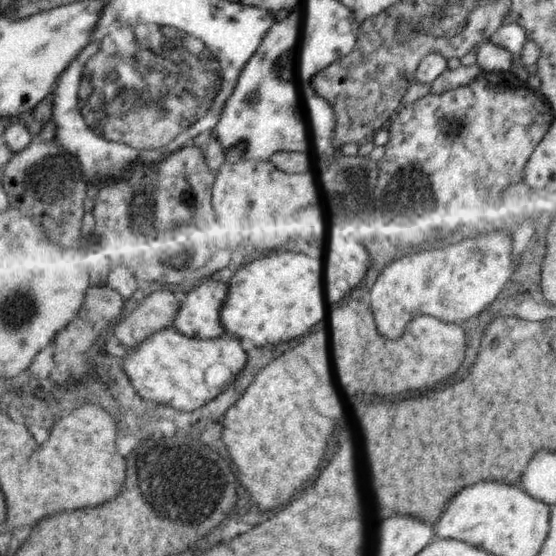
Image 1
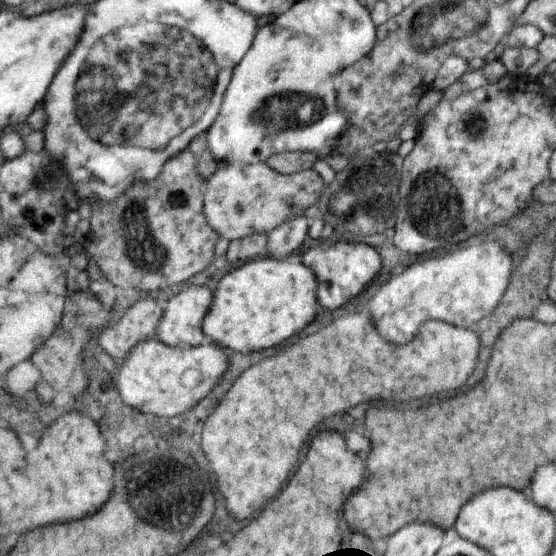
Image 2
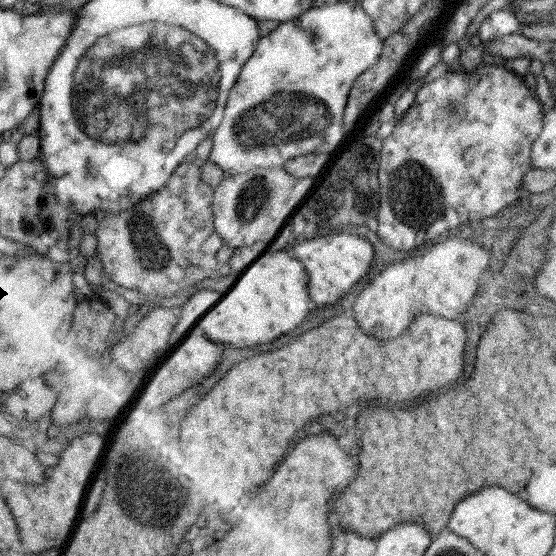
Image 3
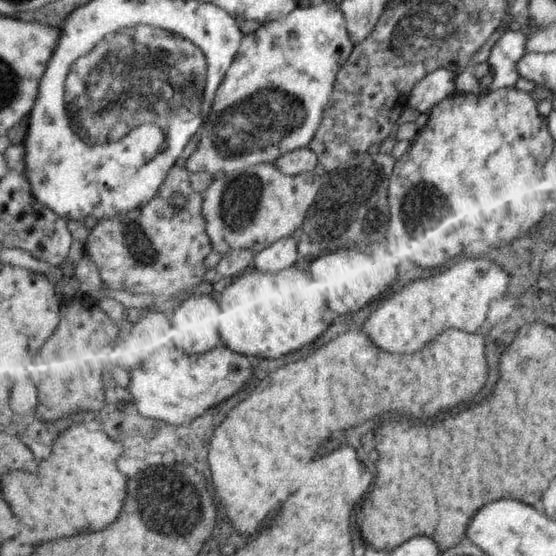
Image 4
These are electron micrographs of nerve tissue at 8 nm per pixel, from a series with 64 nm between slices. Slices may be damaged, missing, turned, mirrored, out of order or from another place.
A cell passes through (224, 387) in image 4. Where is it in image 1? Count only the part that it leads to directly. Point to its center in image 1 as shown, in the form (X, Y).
(170, 368)

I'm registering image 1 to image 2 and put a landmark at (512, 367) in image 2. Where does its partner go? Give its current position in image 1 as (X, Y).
(504, 368)

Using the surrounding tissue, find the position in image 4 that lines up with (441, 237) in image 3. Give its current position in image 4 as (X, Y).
(464, 248)

